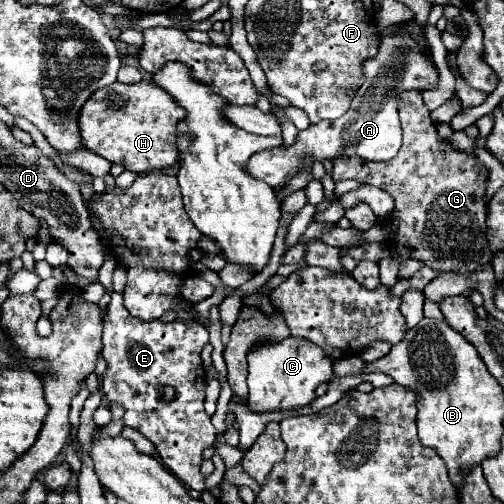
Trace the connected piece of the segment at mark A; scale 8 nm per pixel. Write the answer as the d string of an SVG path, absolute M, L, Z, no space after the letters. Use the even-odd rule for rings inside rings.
M404 22L396 24L396 34L382 36L378 44L378 54L370 60L362 62L364 80L362 86L354 92L350 110L330 122L318 122L308 126L306 130L298 132L294 144L290 146L278 146L268 148L262 152L252 154L252 160L248 164L248 172L256 176L258 180L264 180L272 188L278 188L286 182L288 176L310 170L314 162L326 162L336 160L346 152L346 156L360 156L362 160L374 160L374 162L386 162L394 158L402 144L402 128L398 120L398 102L400 94L404 90L434 90L440 84L440 74L434 64L434 58L424 52L424 48L418 44L418 40L406 30Z

